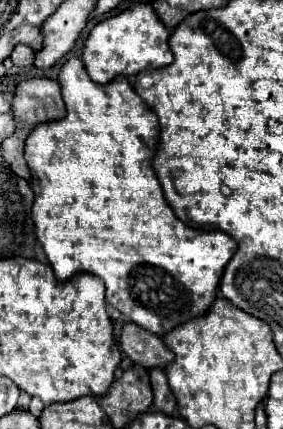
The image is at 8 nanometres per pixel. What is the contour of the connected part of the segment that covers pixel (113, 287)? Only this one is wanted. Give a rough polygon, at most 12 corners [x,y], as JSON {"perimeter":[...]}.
{"perimeter":[[70,57],[34,125],[36,237],[60,281],[164,335],[216,297],[236,241],[188,227],[158,119]]}

